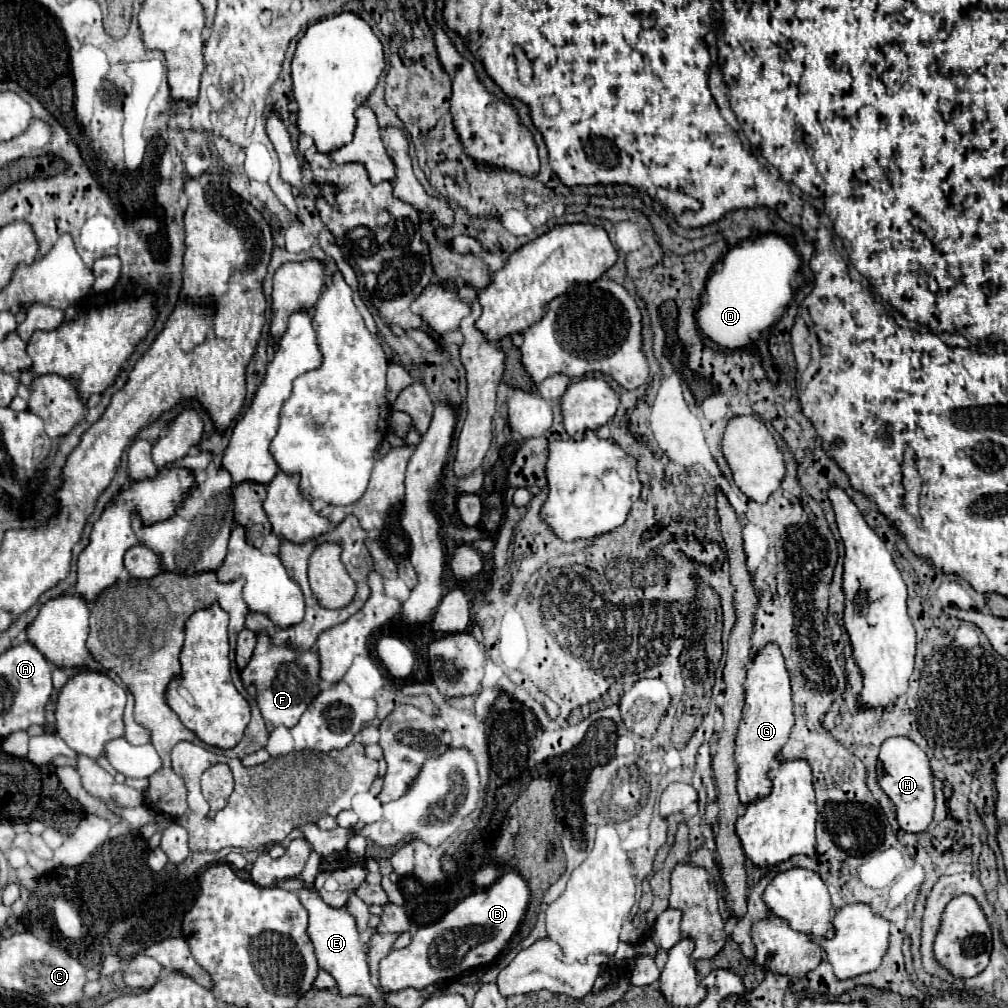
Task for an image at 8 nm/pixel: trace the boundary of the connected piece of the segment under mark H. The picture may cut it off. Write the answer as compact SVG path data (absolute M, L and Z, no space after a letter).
M891 737L881 745L879 761L883 765L883 775L877 781L885 795L895 805L895 817L905 833L923 833L935 809L935 795L933 795L933 773L929 767L929 757L925 751L907 737Z

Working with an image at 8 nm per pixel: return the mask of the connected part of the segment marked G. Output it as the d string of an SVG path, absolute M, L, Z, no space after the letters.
M767 645L755 655L753 667L747 671L743 717L735 739L737 793L743 805L769 795L771 781L767 779L767 773L775 765L777 753L787 743L791 727L793 727L793 699L791 699L789 673L779 647Z

